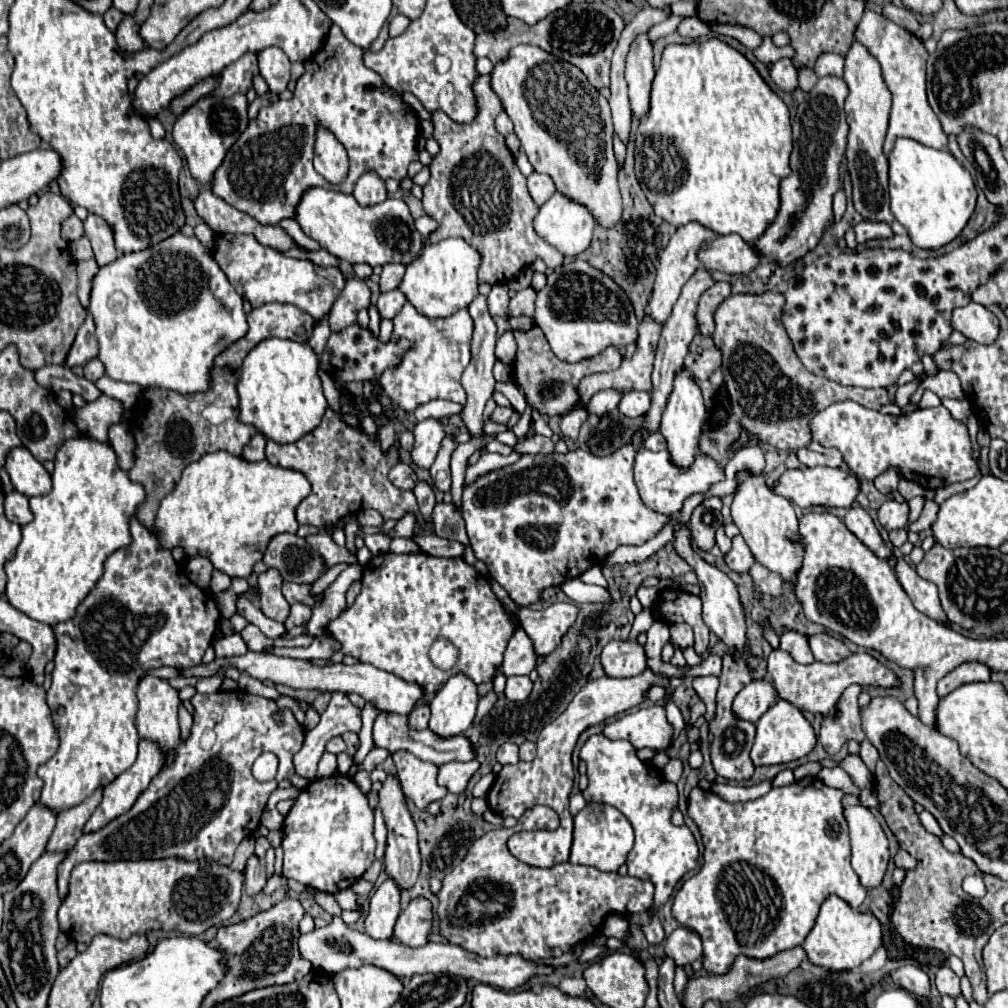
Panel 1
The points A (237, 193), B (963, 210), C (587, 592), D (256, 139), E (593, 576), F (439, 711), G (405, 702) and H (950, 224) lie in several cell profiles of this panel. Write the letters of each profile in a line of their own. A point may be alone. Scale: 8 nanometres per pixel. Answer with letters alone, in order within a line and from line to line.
A D
B H
C
E
F
G

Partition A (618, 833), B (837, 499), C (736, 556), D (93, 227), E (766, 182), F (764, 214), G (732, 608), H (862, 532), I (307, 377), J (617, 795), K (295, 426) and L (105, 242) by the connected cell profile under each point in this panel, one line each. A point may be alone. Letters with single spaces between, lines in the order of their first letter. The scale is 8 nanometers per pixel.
A
B
C
D L
E F
G
H
I K
J

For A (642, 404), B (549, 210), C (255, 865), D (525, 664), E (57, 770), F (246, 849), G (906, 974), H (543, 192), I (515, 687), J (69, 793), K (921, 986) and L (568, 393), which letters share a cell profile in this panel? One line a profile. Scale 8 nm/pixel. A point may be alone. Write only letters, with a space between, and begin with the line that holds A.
A
B
C
D
E J
F
G K
H
I
L

